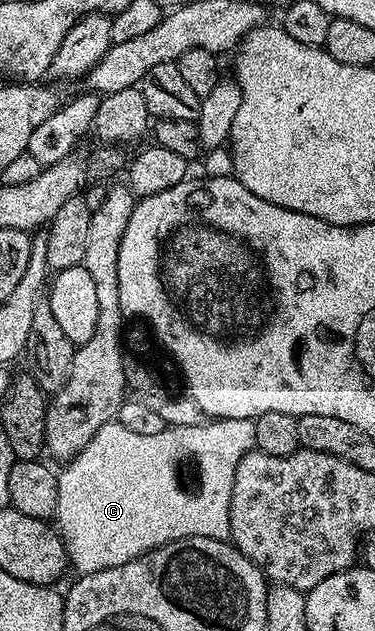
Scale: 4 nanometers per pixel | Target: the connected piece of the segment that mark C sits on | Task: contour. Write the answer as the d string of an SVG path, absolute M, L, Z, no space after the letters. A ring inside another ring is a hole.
M213 418L208 422L195 426L175 426L164 427L161 434L133 434L133 430L125 430L117 422L112 422L101 426L97 434L73 457L72 460L66 461L64 472L58 473L59 485L57 486L57 510L54 519L59 520L57 531L63 537L63 544L67 548L67 558L72 569L76 568L76 573L88 576L101 570L109 570L113 566L121 566L141 554L145 554L154 548L165 546L174 540L189 538L190 536L200 536L201 538L217 538L218 540L230 541L231 523L229 522L229 502L233 494L233 478L237 474L237 462L245 458L247 452L256 451L255 447L255 421L246 420L245 418L225 418L224 420ZM192 460L195 463L195 476L199 481L196 482L195 488L186 488L183 480L179 477L179 464L187 464Z

